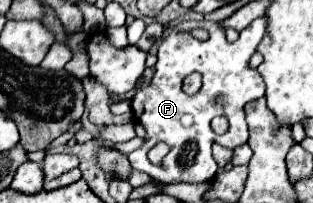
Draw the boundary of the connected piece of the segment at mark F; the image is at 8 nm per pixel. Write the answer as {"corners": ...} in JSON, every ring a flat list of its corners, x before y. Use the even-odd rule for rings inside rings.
{"corners":[[264,16,254,20,246,30,240,32,236,42,228,42,224,30,218,22,180,22,174,26,158,46,158,62,156,72,148,86,138,90,132,98,132,112,134,120,144,126,144,144,128,154,132,168,146,172,150,178,158,182,206,182,212,180,218,168,210,168,210,150,212,144,222,144,228,148,238,148,248,140,248,126,244,122,244,106,250,100,262,98,266,92,262,76,248,66,250,56,256,52,260,38,264,36,266,20],[194,28,204,28,210,32,206,42,196,40,190,32],[192,74,202,74,202,88,198,94,188,96,182,90,182,80],[214,116,226,116,230,128,226,134,218,136,210,128],[166,142,170,152,164,156,162,166,148,162,148,150,158,144]]}

